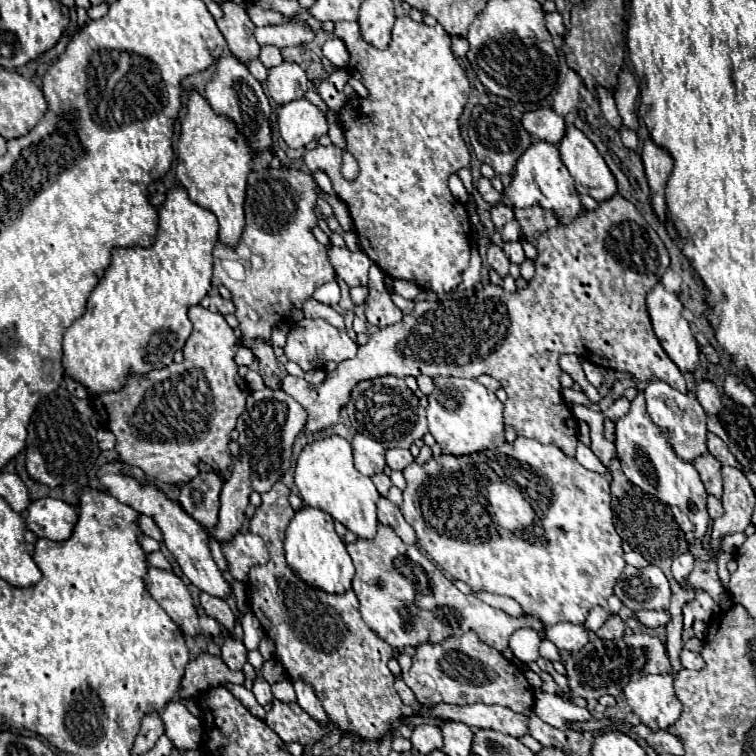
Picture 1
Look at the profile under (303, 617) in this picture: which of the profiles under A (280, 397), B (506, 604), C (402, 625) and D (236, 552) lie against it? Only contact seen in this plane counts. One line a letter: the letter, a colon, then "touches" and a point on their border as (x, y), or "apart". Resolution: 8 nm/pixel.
A: touches (271, 487)
B: apart
C: touches (367, 624)
D: touches (266, 549)

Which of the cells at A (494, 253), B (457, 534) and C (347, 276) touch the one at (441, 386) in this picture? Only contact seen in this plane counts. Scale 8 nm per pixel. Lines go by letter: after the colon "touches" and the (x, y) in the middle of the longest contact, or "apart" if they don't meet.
A: apart
B: touches (475, 451)
C: apart

